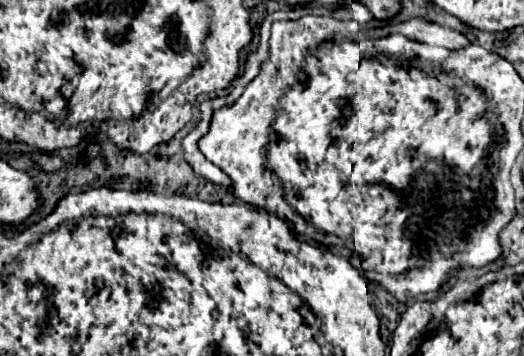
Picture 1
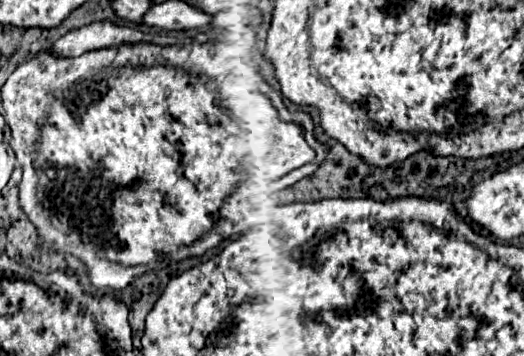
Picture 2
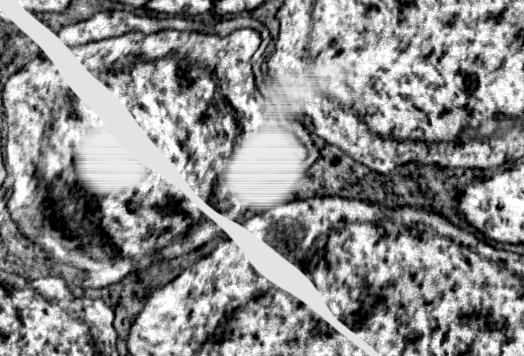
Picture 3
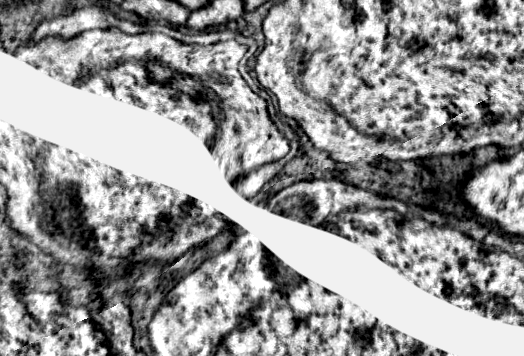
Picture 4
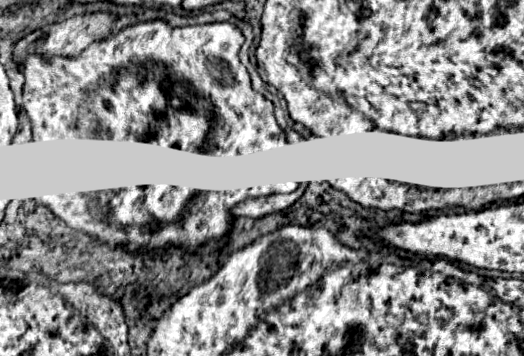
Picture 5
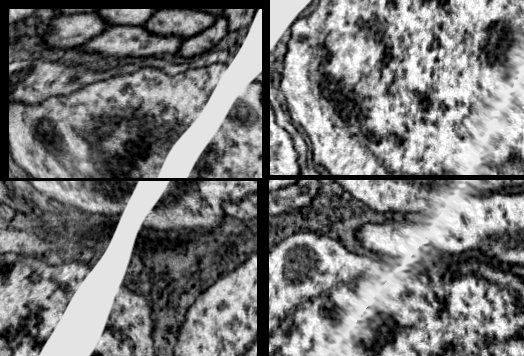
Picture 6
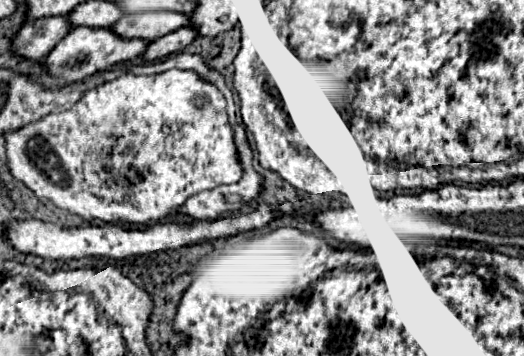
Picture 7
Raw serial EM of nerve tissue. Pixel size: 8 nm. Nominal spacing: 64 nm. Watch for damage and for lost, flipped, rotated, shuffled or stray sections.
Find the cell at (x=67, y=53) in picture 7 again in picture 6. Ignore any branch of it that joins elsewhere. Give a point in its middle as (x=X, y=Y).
(x=119, y=41)

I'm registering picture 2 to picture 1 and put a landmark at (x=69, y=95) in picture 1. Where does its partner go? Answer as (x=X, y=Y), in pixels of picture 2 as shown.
(x=454, y=95)

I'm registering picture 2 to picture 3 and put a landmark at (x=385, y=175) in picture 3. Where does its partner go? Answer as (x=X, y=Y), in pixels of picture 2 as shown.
(x=382, y=178)

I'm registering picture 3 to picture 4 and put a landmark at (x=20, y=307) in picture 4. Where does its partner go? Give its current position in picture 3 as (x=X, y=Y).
(x=34, y=291)

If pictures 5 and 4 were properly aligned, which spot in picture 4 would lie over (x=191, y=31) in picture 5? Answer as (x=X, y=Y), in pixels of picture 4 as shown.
(x=191, y=51)

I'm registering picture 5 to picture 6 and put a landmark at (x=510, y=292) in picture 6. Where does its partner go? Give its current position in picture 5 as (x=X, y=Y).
(x=476, y=291)

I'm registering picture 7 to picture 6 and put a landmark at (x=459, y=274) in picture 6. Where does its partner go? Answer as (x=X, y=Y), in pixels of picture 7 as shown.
(x=452, y=254)

